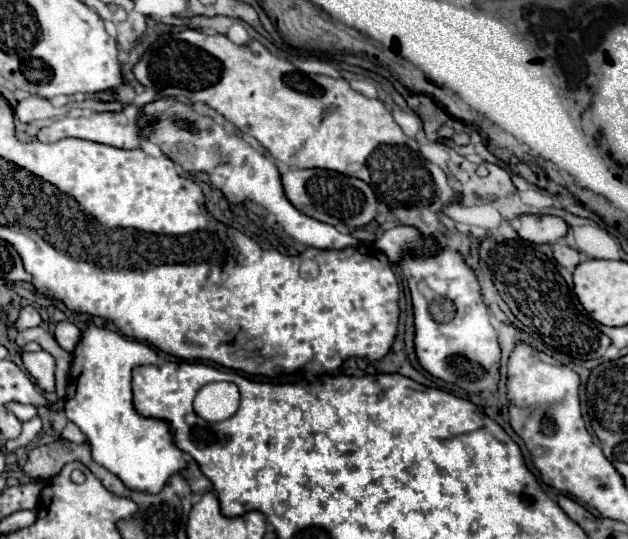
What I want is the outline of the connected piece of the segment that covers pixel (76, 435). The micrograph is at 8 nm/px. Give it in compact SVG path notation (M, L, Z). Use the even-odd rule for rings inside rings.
M68 422L66 427L64 428L61 437L65 440L75 443L83 443L86 441L85 435L81 432L81 430L72 422Z

